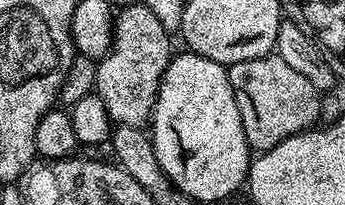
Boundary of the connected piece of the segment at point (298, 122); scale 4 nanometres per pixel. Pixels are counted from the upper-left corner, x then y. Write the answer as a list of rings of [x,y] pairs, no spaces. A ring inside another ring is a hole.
[[[272,53],[260,59],[232,63],[227,67],[227,76],[229,85],[233,85],[233,97],[252,152],[273,149],[273,145],[316,126],[321,93],[301,73],[285,65],[279,55]]]

